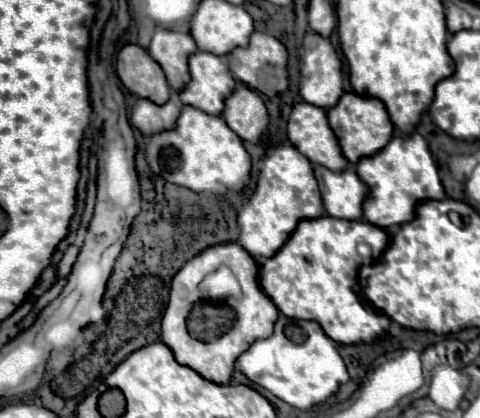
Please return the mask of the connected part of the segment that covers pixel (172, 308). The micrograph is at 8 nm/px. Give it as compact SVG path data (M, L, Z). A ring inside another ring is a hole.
M225 243L225 245L207 247L205 251L201 251L193 259L189 259L173 277L167 309L161 317L161 341L173 351L173 357L177 363L191 367L195 373L199 373L207 381L225 385L231 381L235 359L247 347L251 347L257 339L269 337L273 331L275 319L277 319L277 307L265 297L265 293L261 291L261 287L257 283L257 265L255 265L253 257L245 255L245 251L241 251L241 245ZM219 265L229 267L241 285L243 297L233 305L235 311L225 303L197 303L195 305L195 301L199 299L197 285L203 281L203 277L207 277L209 273L215 273L219 269ZM189 313L191 313L191 329L193 327L205 329L205 335L207 335L205 341L211 341L211 343L197 341L187 333L185 321L187 321ZM211 325L213 325L213 329L211 329Z

